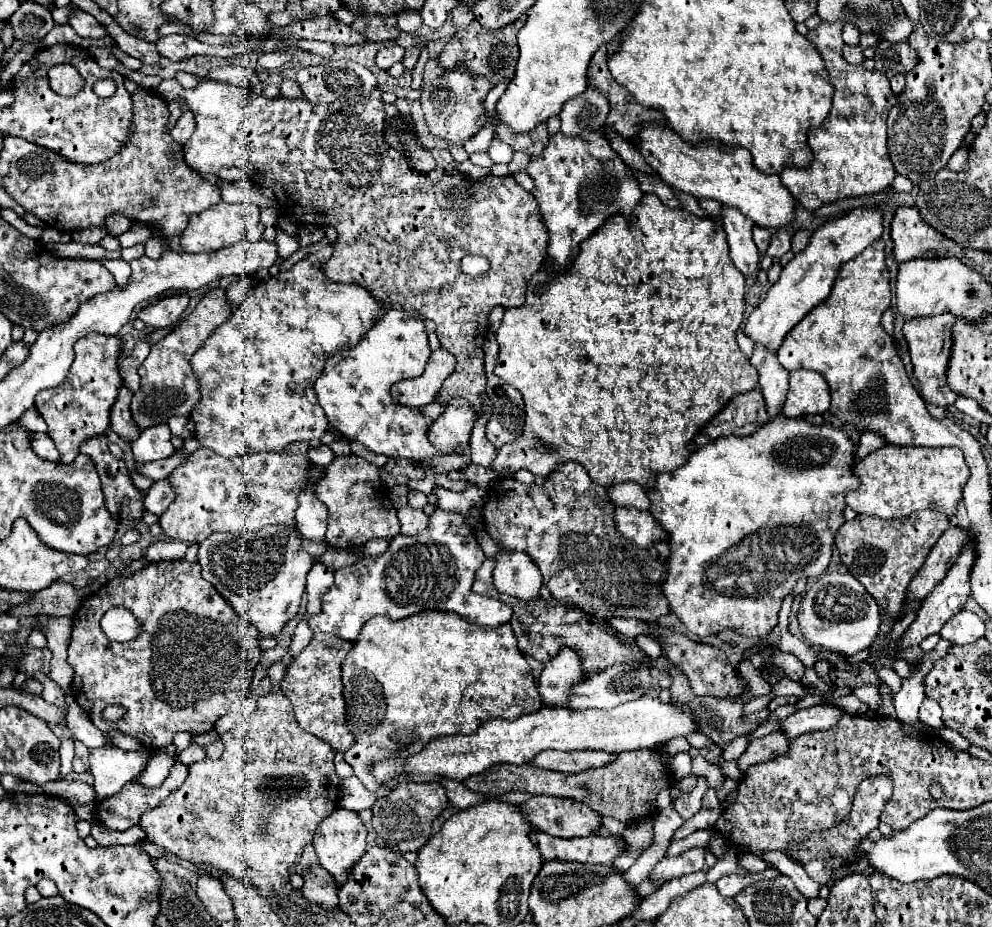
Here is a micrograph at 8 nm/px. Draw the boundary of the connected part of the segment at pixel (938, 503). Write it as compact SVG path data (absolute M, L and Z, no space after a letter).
M886 445L854 467L860 487L846 493L846 503L860 515L874 515L882 519L908 517L920 509L934 509L948 517L956 515L962 489L968 481L968 467L958 447L914 447Z

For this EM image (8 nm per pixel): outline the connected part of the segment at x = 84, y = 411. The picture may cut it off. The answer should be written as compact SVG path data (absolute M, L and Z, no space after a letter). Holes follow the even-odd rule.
M90 333L76 343L76 357L68 371L68 377L62 387L46 389L36 395L36 407L28 409L18 423L34 433L46 433L56 443L60 451L62 463L72 463L78 453L80 445L96 435L102 435L110 425L110 407L118 397L118 389L122 379L118 375L118 359L122 353L122 339L120 337L106 337L98 333ZM42 417L46 423L42 421Z

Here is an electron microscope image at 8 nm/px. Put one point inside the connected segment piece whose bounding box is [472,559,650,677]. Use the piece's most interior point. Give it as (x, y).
(542, 628)

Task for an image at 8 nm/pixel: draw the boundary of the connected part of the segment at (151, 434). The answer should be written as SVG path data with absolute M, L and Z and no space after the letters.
M158 425L144 429L140 437L132 443L132 453L134 461L138 463L148 463L148 461L158 461L170 457L176 449L172 447L172 433L168 425Z

